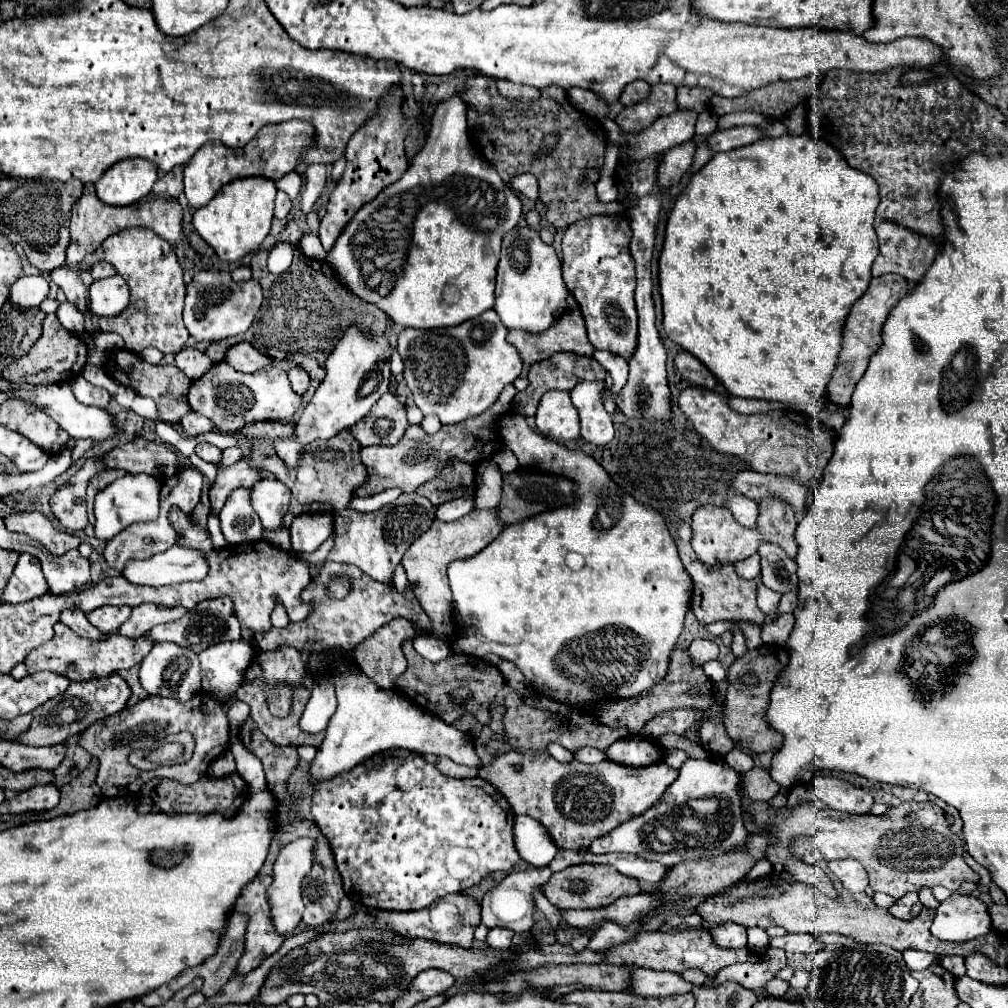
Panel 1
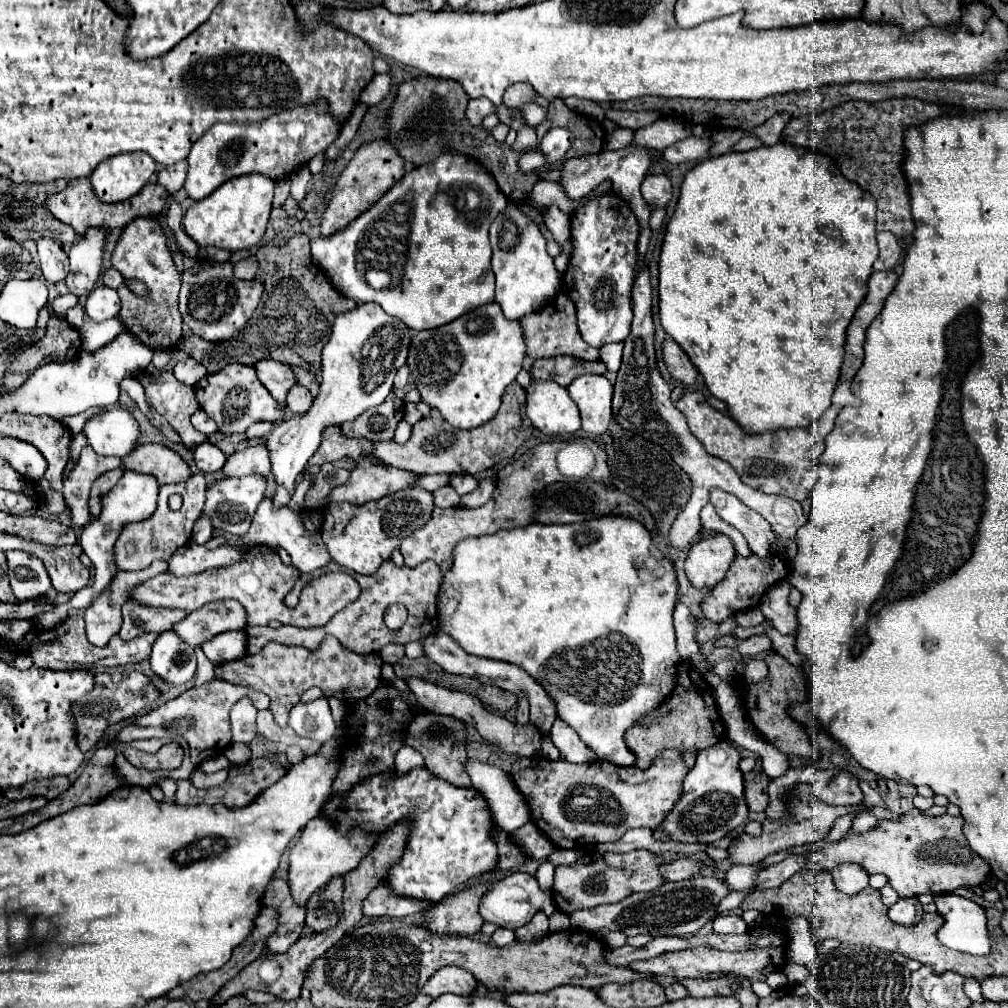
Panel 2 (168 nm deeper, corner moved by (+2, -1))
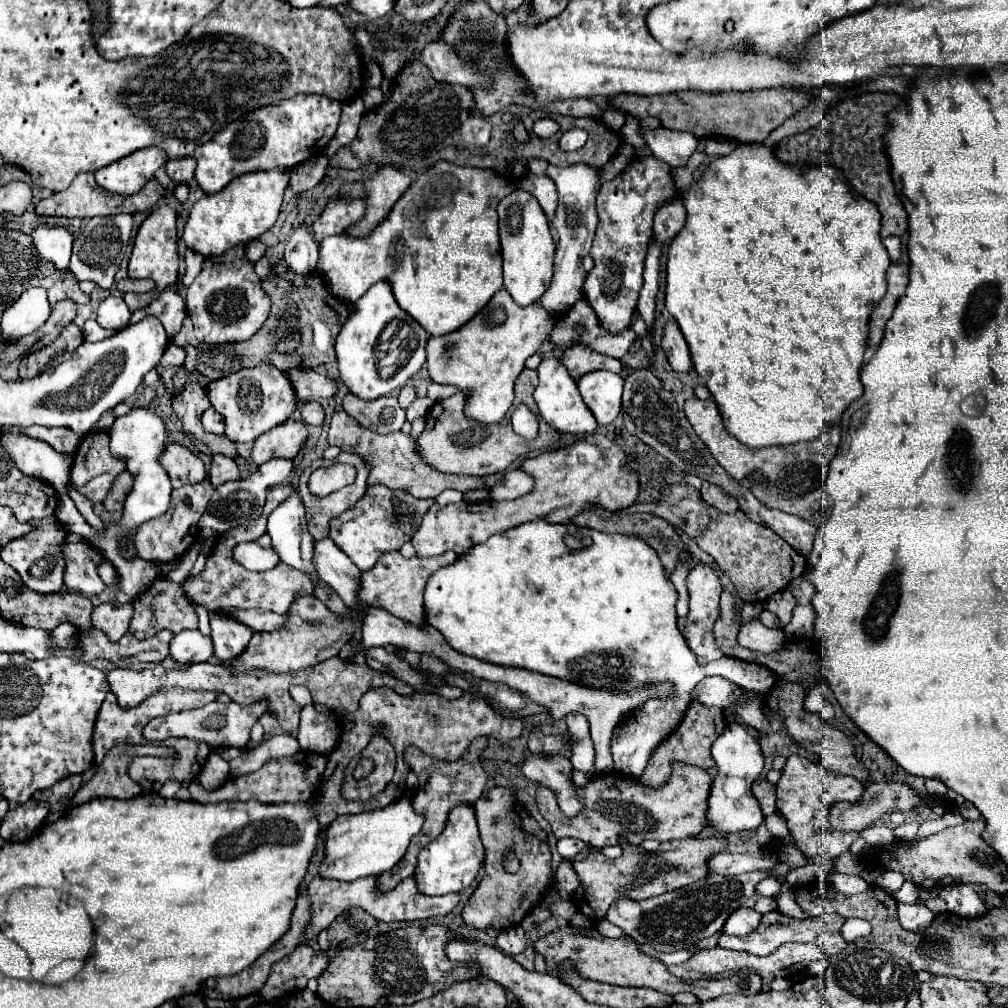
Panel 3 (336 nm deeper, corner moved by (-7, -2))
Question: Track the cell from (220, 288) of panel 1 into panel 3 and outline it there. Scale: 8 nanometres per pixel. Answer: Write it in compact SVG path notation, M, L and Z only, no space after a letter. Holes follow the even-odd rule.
M235 245L221 257L207 257L201 273L187 289L187 313L195 325L195 337L203 343L237 343L249 339L269 317L271 299L261 289L253 263L245 257L245 245Z

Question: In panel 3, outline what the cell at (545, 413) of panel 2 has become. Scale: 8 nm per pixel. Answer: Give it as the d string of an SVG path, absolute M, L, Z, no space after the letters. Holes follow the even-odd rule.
M545 357L541 361L541 365L537 367L539 373L539 385L535 389L535 403L539 407L541 417L555 427L561 433L593 433L597 429L597 421L593 417L593 413L589 411L589 407L585 405L585 401L581 399L579 391L577 391L577 383L573 377L569 377L567 367L555 359L555 357Z

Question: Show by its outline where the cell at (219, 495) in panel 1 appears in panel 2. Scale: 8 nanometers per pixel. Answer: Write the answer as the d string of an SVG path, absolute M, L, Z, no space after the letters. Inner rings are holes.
M256 444L256 446L248 446L244 452L232 454L226 460L222 472L224 472L224 476L230 476L230 478L248 476L248 474L268 476L270 474L270 458L268 458L266 446Z

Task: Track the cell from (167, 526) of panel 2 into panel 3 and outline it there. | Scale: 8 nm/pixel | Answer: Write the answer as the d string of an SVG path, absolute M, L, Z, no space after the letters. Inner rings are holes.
M209 479L197 483L197 485L185 485L181 489L173 489L171 495L171 507L167 513L163 513L157 519L149 519L145 521L141 527L137 527L135 531L135 547L137 547L137 555L145 561L161 561L161 563L171 563L179 557L183 557L183 553L195 543L197 539L197 523L207 507L209 497L213 495L213 485L209 483ZM187 499L191 501L191 505L187 505Z

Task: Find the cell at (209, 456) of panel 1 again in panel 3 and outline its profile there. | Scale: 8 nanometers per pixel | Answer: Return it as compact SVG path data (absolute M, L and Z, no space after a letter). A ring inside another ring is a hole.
M215 455L213 463L211 463L211 471L209 471L209 481L213 487L219 487L221 483L227 481L237 481L241 479L239 475L239 467L233 459L225 457L225 455Z

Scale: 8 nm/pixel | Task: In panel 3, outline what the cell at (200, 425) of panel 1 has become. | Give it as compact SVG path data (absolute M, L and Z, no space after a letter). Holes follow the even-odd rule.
M209 407L203 415L201 415L201 421L203 421L203 427L205 431L209 433L215 433L215 435L221 435L225 431L225 423L223 423L223 417L213 409Z

